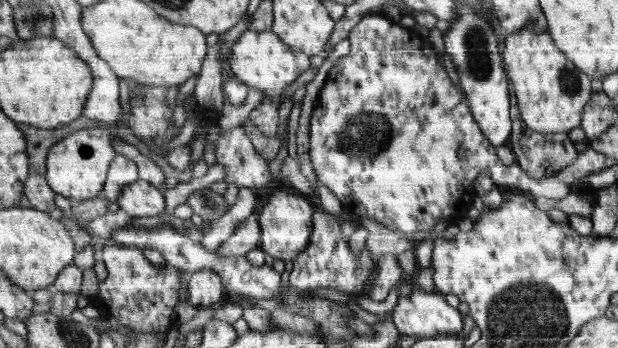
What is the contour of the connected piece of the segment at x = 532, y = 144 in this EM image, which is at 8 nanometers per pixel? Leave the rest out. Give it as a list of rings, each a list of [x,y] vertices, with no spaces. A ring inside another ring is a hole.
[[[511,79],[508,80],[508,87],[510,87],[510,97],[512,97],[512,103],[510,103],[512,135],[508,139],[508,144],[513,149],[518,163],[532,179],[542,181],[544,179],[558,177],[558,174],[562,173],[564,169],[568,169],[569,165],[575,163],[581,151],[576,150],[576,147],[574,147],[575,142],[571,140],[569,133],[540,133],[525,125],[519,112],[517,97]]]

